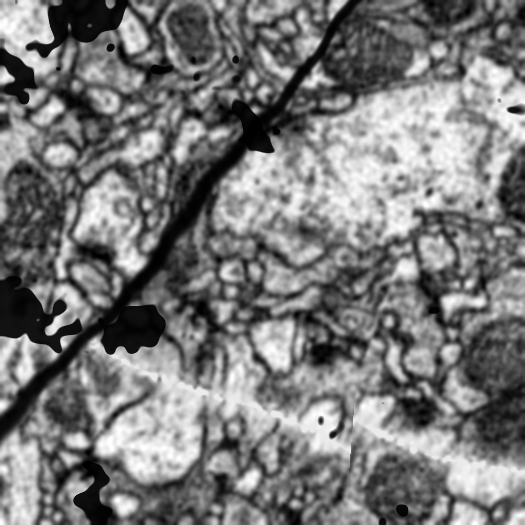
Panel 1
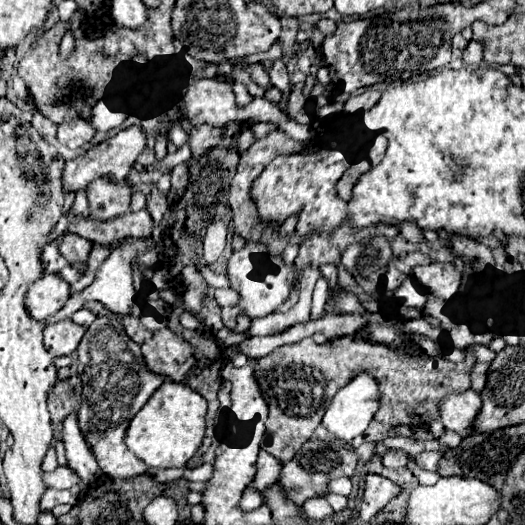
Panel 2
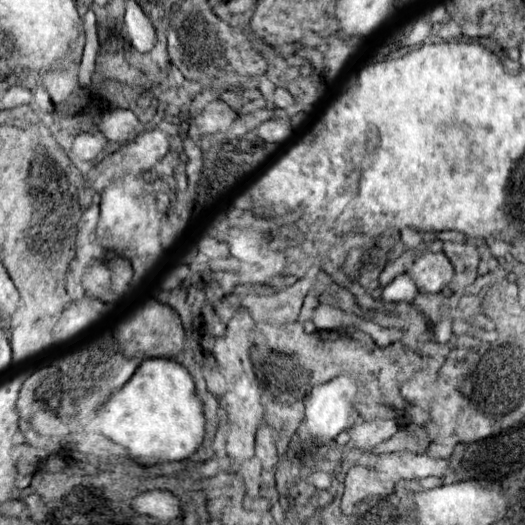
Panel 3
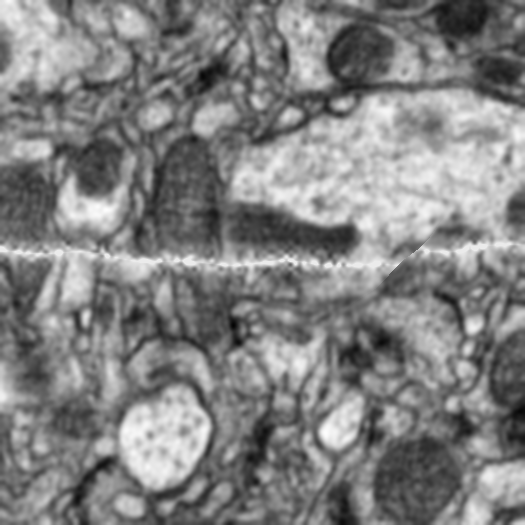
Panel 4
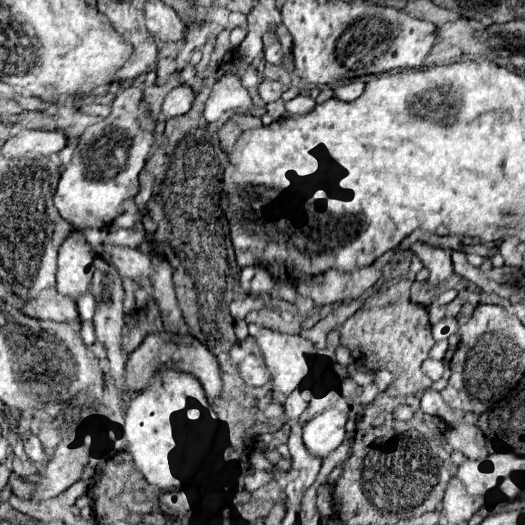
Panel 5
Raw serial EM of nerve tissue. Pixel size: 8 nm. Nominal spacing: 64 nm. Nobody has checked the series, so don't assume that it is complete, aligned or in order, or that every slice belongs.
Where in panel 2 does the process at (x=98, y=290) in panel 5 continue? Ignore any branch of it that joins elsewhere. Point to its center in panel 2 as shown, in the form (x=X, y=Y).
(x=116, y=384)

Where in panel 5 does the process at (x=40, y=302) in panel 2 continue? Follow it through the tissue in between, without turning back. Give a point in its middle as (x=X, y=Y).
(x=76, y=262)

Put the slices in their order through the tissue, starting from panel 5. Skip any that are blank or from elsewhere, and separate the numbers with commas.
5, 4, 1, 3, 2

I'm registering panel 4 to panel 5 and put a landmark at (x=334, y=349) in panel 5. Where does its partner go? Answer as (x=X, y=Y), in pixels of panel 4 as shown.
(x=354, y=332)

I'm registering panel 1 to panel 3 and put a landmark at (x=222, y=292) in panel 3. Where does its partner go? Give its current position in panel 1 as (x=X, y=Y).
(x=219, y=322)

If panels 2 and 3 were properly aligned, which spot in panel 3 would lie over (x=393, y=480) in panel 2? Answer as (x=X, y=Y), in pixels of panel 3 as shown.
(x=381, y=482)

